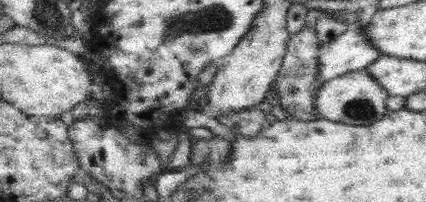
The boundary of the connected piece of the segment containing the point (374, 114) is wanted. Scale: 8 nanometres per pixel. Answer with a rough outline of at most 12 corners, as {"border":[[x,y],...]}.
{"border":[[366,69],[323,82],[315,109],[339,123],[371,126],[389,91]]}

